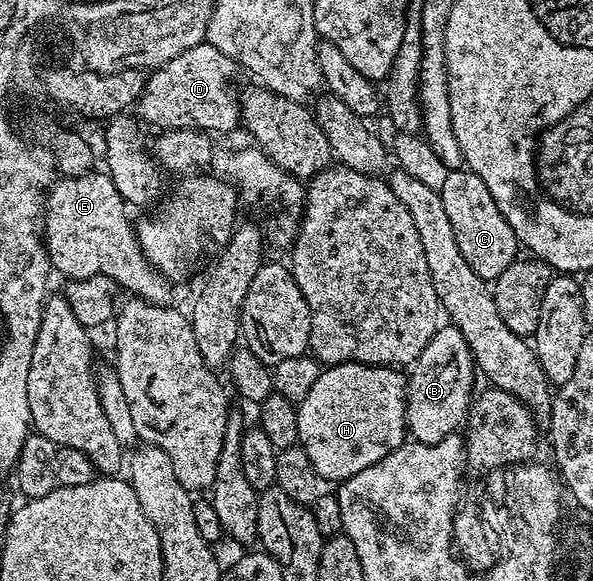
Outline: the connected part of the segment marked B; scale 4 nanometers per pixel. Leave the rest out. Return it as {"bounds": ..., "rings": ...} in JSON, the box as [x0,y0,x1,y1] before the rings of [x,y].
{"bounds":[406,324,475,444],"rings":[[[442,324],[432,340],[428,340],[424,352],[420,352],[417,362],[413,363],[413,370],[414,375],[411,373],[408,378],[406,428],[413,441],[436,444],[444,440],[447,434],[455,433],[459,429],[457,426],[461,427],[467,421],[472,395],[475,393],[474,354],[457,326]]]}

